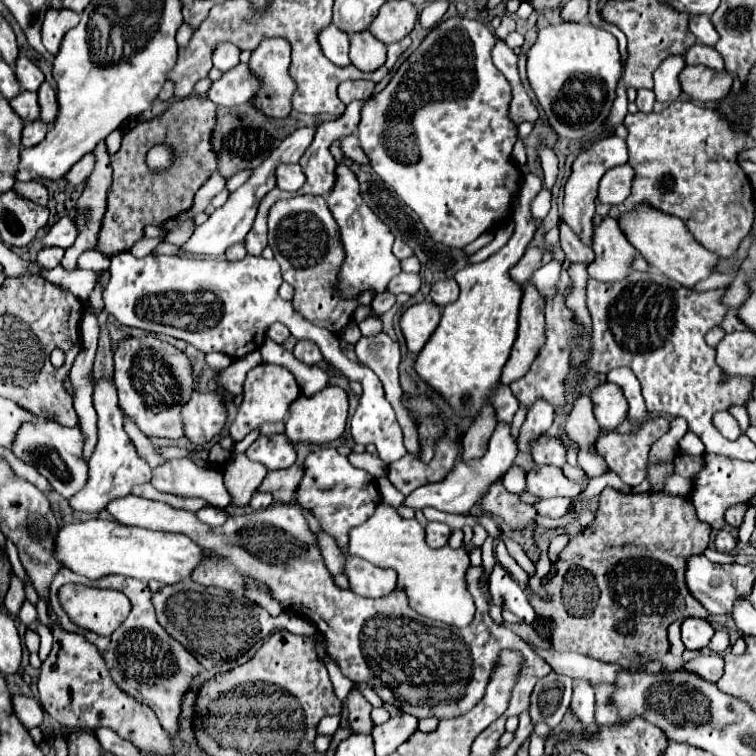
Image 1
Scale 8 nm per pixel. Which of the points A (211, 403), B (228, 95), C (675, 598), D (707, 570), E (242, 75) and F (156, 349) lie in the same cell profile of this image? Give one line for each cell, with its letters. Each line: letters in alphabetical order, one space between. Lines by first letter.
A
B E
C
D
F

